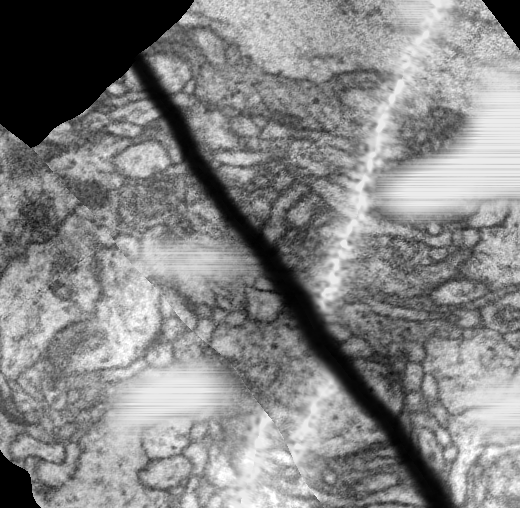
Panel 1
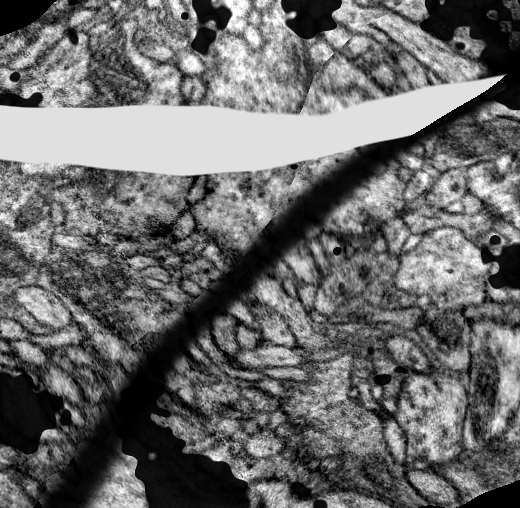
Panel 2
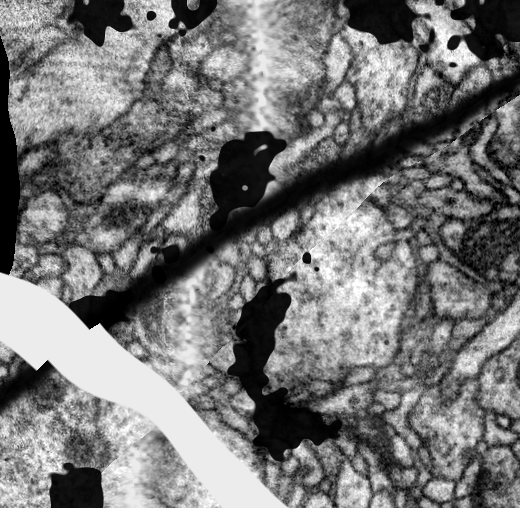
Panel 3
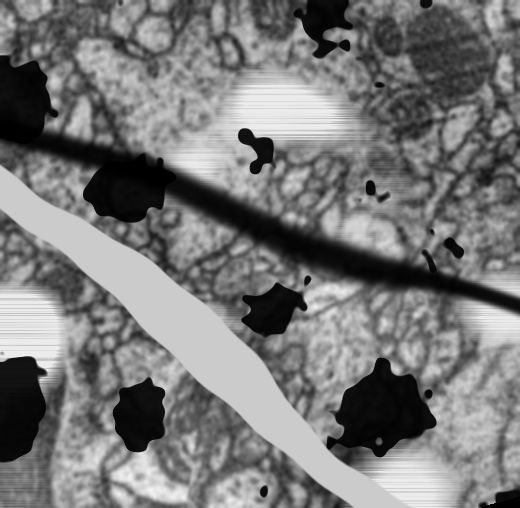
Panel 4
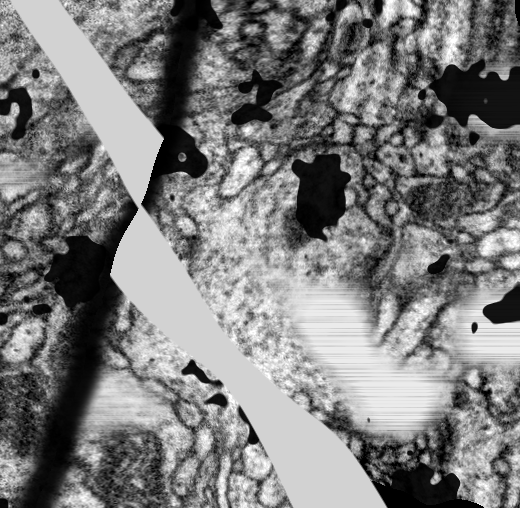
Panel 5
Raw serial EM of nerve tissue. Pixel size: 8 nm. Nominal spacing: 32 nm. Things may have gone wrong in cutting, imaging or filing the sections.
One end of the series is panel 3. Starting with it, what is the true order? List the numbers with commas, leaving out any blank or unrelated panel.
3, 1, 2, 5, 4

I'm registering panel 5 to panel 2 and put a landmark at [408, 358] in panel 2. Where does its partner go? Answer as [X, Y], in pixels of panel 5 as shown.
[313, 37]

